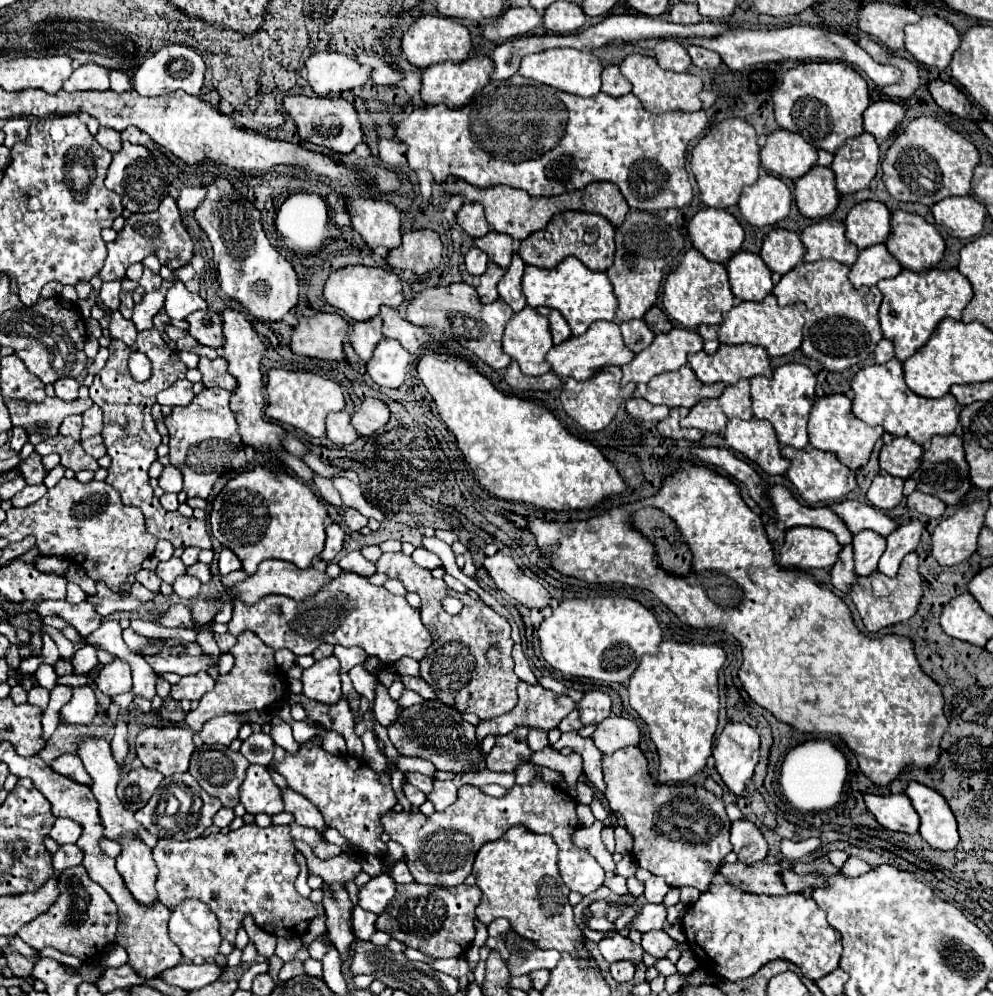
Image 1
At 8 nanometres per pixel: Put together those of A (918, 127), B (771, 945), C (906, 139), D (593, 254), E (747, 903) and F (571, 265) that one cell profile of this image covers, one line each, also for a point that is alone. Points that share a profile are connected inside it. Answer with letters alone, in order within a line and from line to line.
A C
B E
D
F

